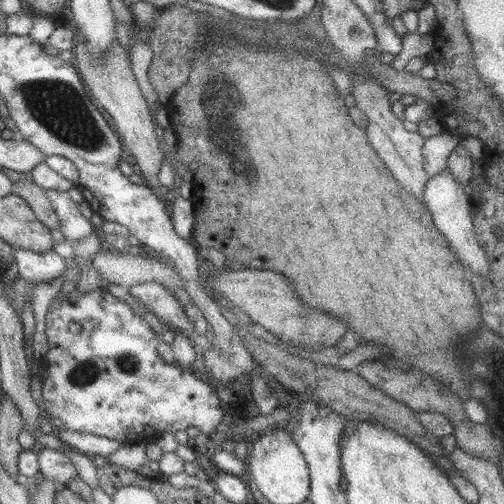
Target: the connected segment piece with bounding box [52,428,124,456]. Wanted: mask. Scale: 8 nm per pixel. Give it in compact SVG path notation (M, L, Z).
M54 429L62 444L84 453L84 455L112 456L123 450L124 444L105 436L96 436L87 432L74 432L73 430Z

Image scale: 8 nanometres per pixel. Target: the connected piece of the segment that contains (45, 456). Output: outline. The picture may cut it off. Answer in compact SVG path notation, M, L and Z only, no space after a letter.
M43 447L37 454L39 456L40 473L54 481L59 487L65 488L74 477L79 477L76 466L70 462L70 458L61 450Z

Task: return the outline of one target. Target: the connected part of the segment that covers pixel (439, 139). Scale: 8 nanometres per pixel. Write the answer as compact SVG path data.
M446 130L425 140L423 144L425 173L430 179L449 168L448 156L460 142L460 137L454 136L453 131Z

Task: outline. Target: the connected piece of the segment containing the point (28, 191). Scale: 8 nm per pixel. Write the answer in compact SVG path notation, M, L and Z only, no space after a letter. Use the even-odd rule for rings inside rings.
M28 178L23 181L14 181L12 192L28 203L40 222L43 222L49 229L59 229L59 220L53 203L43 188Z

